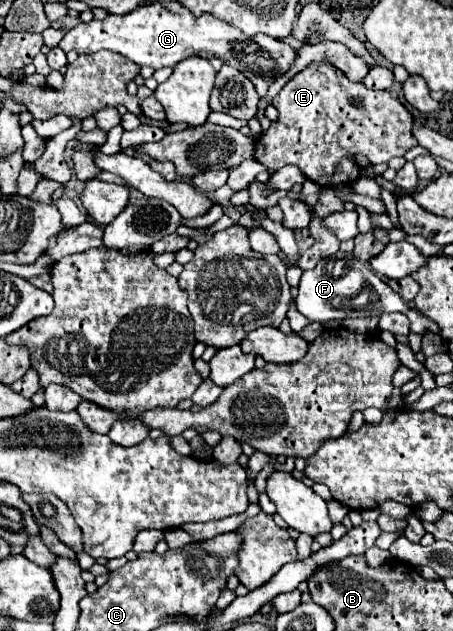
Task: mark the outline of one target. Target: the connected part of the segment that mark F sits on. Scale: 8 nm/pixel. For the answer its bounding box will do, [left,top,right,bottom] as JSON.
[296,253,406,323]

